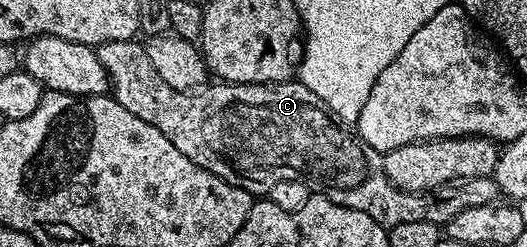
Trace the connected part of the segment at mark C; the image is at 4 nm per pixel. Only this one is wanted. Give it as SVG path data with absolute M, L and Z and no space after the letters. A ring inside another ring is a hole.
M137 40L128 42L105 42L96 47L99 60L105 71L109 73L111 96L127 112L139 116L139 120L147 120L187 160L191 160L199 168L219 176L224 182L244 183L244 178L253 182L272 184L279 180L303 180L316 193L323 194L335 204L343 204L347 208L355 208L359 212L367 212L371 220L386 228L399 224L430 221L431 224L444 227L459 212L466 208L483 208L483 204L497 204L503 195L499 184L491 176L483 178L462 178L448 182L438 190L416 194L400 190L391 180L387 180L385 159L382 151L371 148L360 137L348 134L317 101L315 92L308 90L299 80L287 82L230 82L228 84L206 85L196 92L176 90L166 84L152 67L144 45Z

